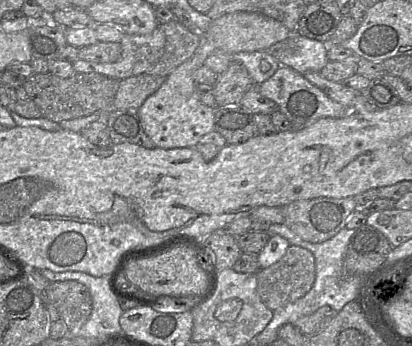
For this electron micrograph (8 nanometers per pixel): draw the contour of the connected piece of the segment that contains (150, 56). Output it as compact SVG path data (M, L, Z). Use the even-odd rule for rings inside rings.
M178 20L159 24L148 34L124 34L120 44L121 58L116 62L99 63L83 59L73 62L76 72L100 73L117 80L126 79L140 74L151 74L167 77L176 67L190 59L199 46L201 35L197 31L190 31Z

